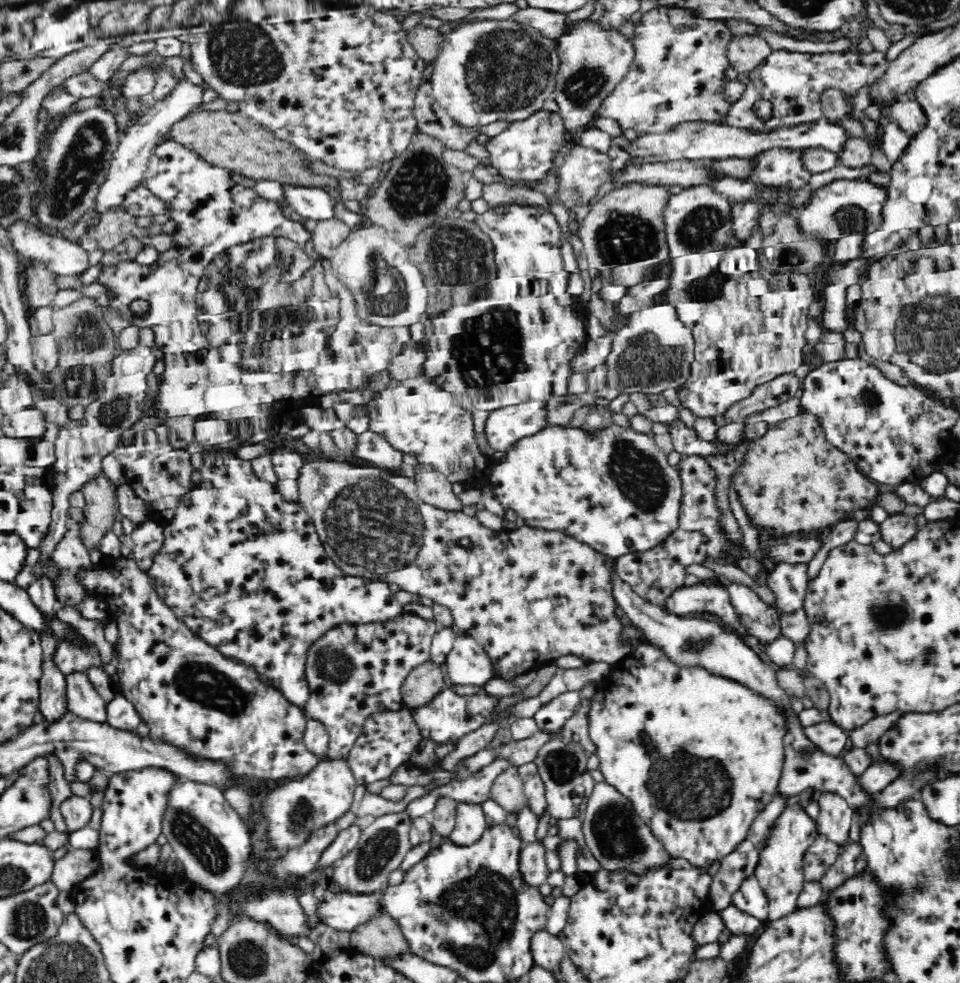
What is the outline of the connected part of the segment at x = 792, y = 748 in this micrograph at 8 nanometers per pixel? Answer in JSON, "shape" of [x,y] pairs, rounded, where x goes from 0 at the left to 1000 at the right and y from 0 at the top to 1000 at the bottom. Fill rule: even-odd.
{"shape":[[[817,717],[808,719],[810,721],[814,719],[811,726],[816,730],[816,737],[818,738],[818,746],[816,749],[818,771],[810,806],[823,810],[828,810],[835,806],[835,804],[842,804],[842,802],[868,806],[879,811],[889,825],[894,824],[898,820],[898,817],[903,817],[910,812],[910,809],[901,808],[896,802],[895,796],[893,796],[894,791],[884,784],[877,770],[870,770],[869,768],[860,766],[860,764],[854,762],[840,748],[840,744],[838,744],[839,739],[833,736],[831,725],[827,721],[821,721]]]}

